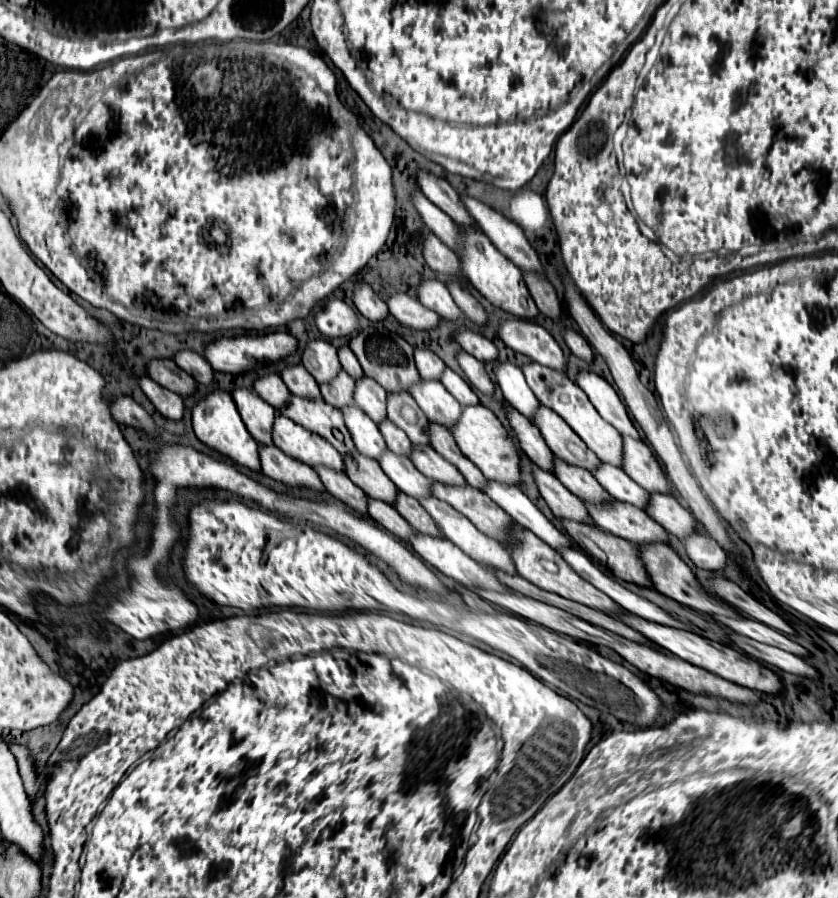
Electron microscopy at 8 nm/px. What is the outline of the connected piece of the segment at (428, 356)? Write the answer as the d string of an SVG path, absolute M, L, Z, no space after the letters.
M414 349L414 361L422 379L440 379L444 371L444 361L430 349Z

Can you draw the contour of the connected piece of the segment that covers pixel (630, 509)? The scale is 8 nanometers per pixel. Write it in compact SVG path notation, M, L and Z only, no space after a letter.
M582 501L586 505L592 521L602 529L610 531L618 537L624 537L632 543L648 543L648 541L664 541L668 543L668 533L646 517L646 513L624 501L604 501L602 505L594 505L590 501Z

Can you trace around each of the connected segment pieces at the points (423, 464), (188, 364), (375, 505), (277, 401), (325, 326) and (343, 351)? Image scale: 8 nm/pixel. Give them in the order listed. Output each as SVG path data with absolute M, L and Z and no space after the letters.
M412 445L410 459L414 461L416 469L422 471L432 481L446 483L446 485L466 483L464 475L450 461L446 461L438 451L434 451L432 445Z
M178 351L178 353L174 353L174 363L178 365L178 367L182 367L186 373L190 373L196 381L200 381L200 383L210 383L212 381L212 367L208 365L208 361L204 359L204 357L200 357L198 353L192 353L192 351Z
M368 497L368 515L378 523L378 525L382 525L384 529L388 529L390 533L394 533L396 537L400 537L400 539L408 539L410 537L410 533L412 533L412 529L410 529L410 525L406 523L406 519L392 507L392 505L388 505L388 503L384 503L384 501L378 501L378 499L370 499Z
M268 373L268 375L262 375L254 381L254 391L264 399L268 401L274 409L286 405L288 397L290 397L290 391L288 387L284 385L284 381L276 375L276 373Z
M328 299L324 305L320 305L314 313L314 319L320 333L330 339L354 335L358 331L358 319L354 309L340 299Z
M348 345L338 347L338 359L340 359L340 363L342 363L342 369L344 369L350 377L360 379L360 377L364 375L364 371L362 371L362 367L360 367L360 363L358 363L356 355L350 351L350 347L348 347Z

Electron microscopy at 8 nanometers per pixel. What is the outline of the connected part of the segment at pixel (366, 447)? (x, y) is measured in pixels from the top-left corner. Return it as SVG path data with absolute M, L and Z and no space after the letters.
M356 405L342 407L342 415L356 449L366 457L378 459L386 449L386 443L378 431L378 425L370 417L366 417L366 413L362 413L362 409L358 409Z

